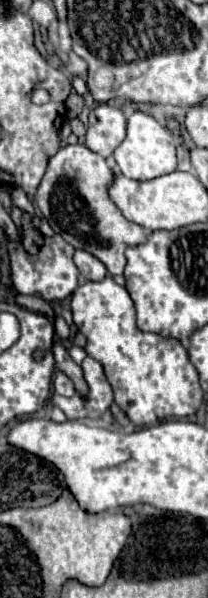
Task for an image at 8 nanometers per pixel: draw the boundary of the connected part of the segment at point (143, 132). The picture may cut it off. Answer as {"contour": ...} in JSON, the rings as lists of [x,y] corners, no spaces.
{"contour":[[[135,111],[127,119],[127,137],[123,143],[115,149],[113,157],[117,161],[119,171],[129,177],[129,179],[139,179],[139,181],[149,181],[167,173],[173,173],[177,167],[177,157],[175,157],[175,147],[179,139],[169,133],[165,125],[161,125],[155,117],[143,111]]]}

